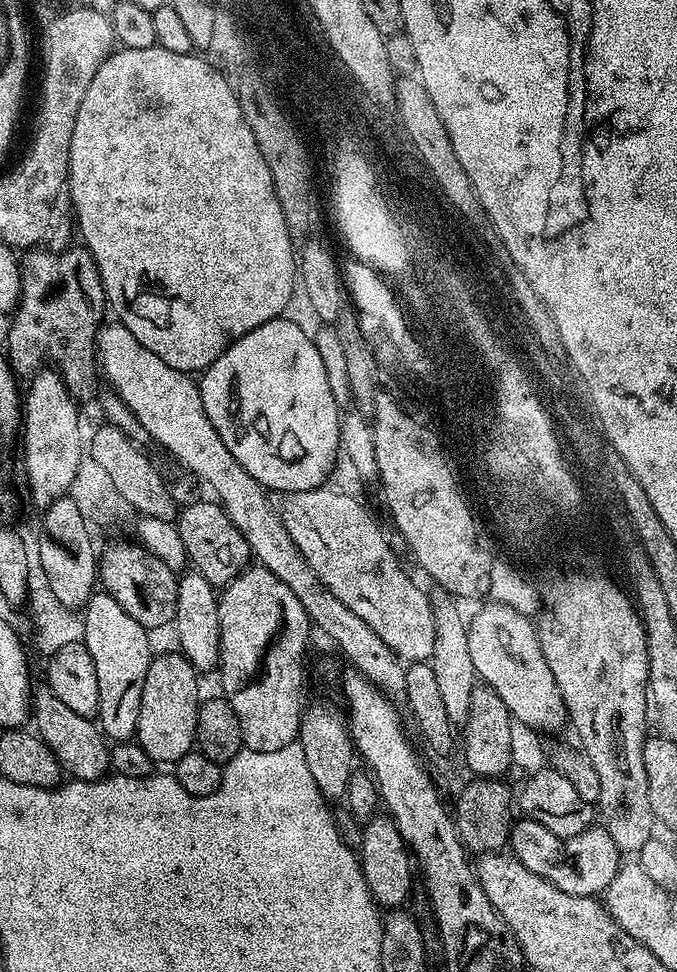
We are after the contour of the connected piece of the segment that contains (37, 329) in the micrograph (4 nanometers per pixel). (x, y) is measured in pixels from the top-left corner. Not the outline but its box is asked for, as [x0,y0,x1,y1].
[6,246,106,402]

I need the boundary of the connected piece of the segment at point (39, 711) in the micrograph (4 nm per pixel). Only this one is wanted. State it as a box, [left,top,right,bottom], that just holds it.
[31,686,110,780]

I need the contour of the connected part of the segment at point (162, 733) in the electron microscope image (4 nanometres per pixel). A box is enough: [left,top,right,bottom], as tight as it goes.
[135,651,202,765]

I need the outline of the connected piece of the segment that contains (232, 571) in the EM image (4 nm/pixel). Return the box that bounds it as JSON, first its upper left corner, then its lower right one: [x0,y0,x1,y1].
[174,499,253,590]

